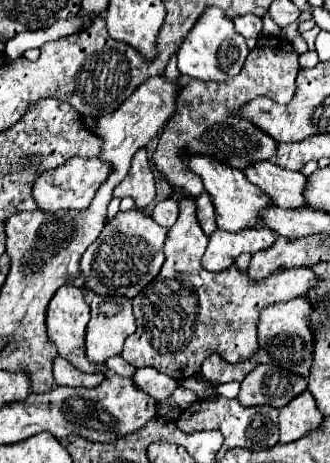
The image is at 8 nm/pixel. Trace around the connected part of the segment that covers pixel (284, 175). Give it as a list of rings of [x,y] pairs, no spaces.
[[[260,161],[244,169],[244,175],[252,185],[260,187],[276,207],[298,209],[304,207],[304,183],[306,177],[300,171],[280,169],[272,161]]]

